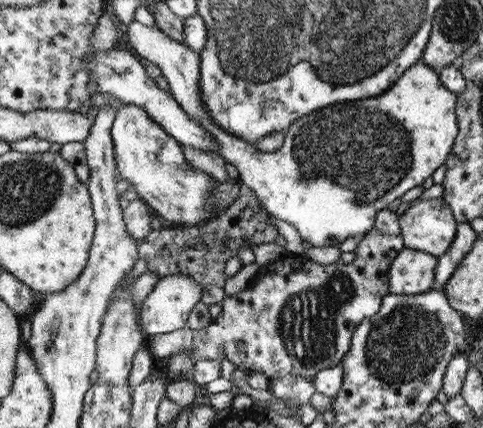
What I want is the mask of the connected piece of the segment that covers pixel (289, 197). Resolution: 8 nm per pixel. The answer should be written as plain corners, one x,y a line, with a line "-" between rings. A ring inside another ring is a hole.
132,20
127,25
126,33
128,33
127,41
130,48
134,48
134,51
137,51
137,53
141,55
144,62
156,65
156,67
161,70
161,74
166,78
169,85
169,91
174,96
174,99
180,104
180,107
192,117
192,119
195,119
203,127
203,130
206,130
213,137
215,144
219,145
219,149
217,149
218,153
220,153
227,163
231,163
238,169
240,180
257,195
262,208
270,216
274,216
276,219
281,219
282,221
286,221
286,223
290,223
290,225
294,225
303,241
311,243
314,247
338,246
345,239
348,239
348,237
360,237
361,235
366,234
367,231
370,231
372,226
375,225
375,219
378,217
380,209
386,209
388,203
392,203
394,199
402,197
409,189
416,186
422,186
424,181
426,181
426,179
428,179
444,161
447,161
451,155
451,151
454,149
455,139
459,135
458,113
455,111
455,107
458,105
458,95
455,92
450,91
447,87
444,87
442,80
438,79
436,71
432,71
429,66
426,66
420,61
406,70
402,74
402,77
400,77
386,93
382,93
382,95
374,97
374,99
336,102
332,105
322,107
312,114
304,115
302,118
298,119
295,124
289,127
288,130
285,130
285,142
279,150
263,152
257,150
254,144
249,144
247,141
224,131
210,119
210,116
203,106
203,101
201,101
201,91
199,91
200,58
198,51
192,51
191,48
184,45
179,40
173,40
171,36
160,30
157,26
150,27
136,20

